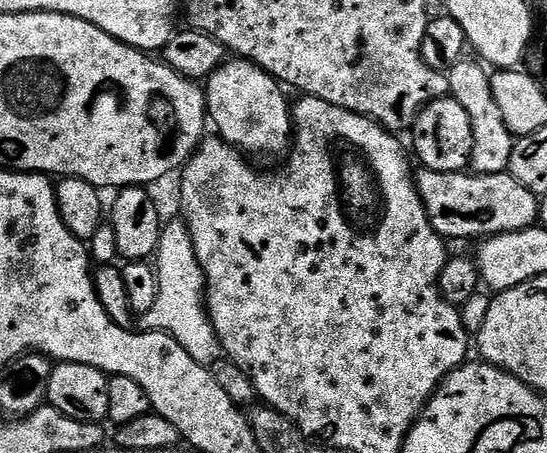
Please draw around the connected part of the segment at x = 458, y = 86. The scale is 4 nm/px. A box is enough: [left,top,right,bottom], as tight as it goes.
[447,60,516,174]

